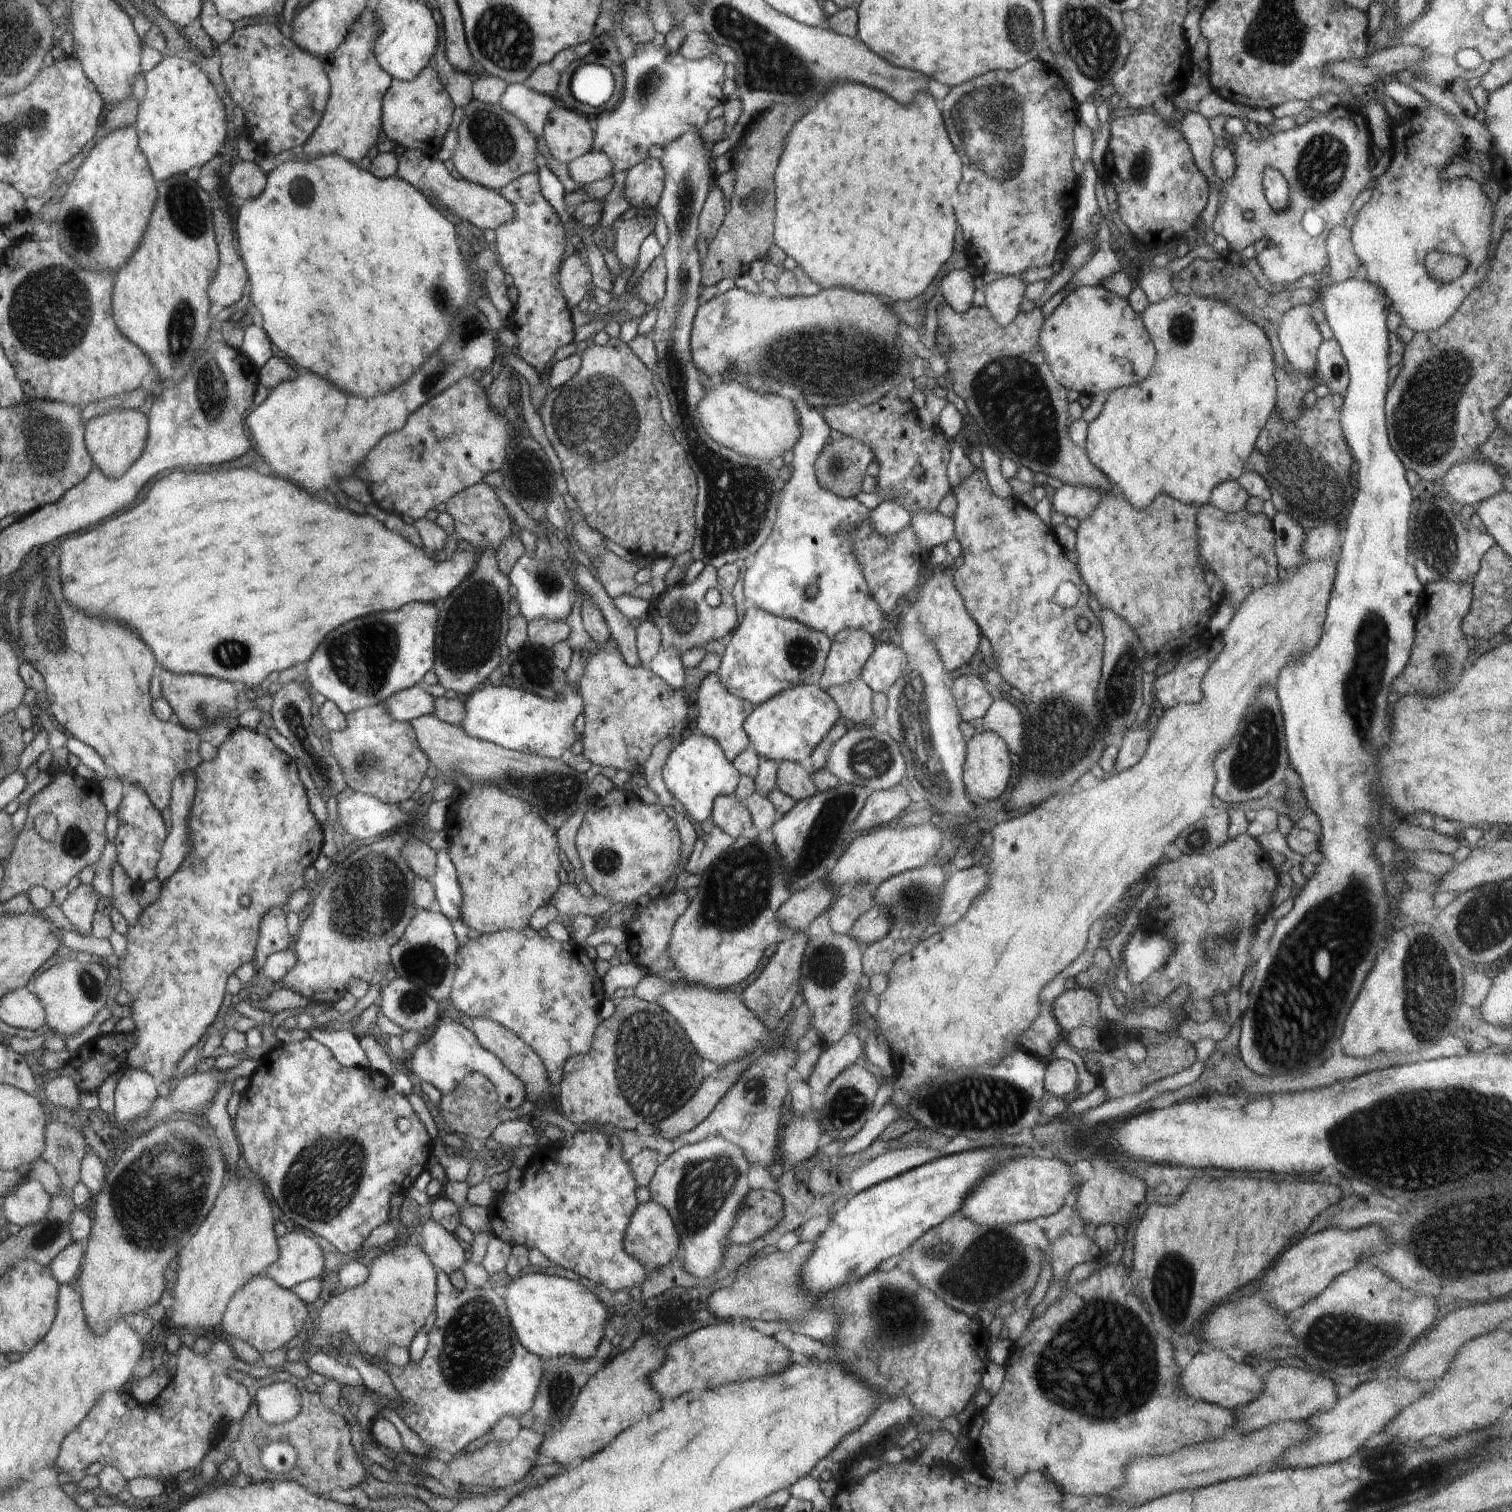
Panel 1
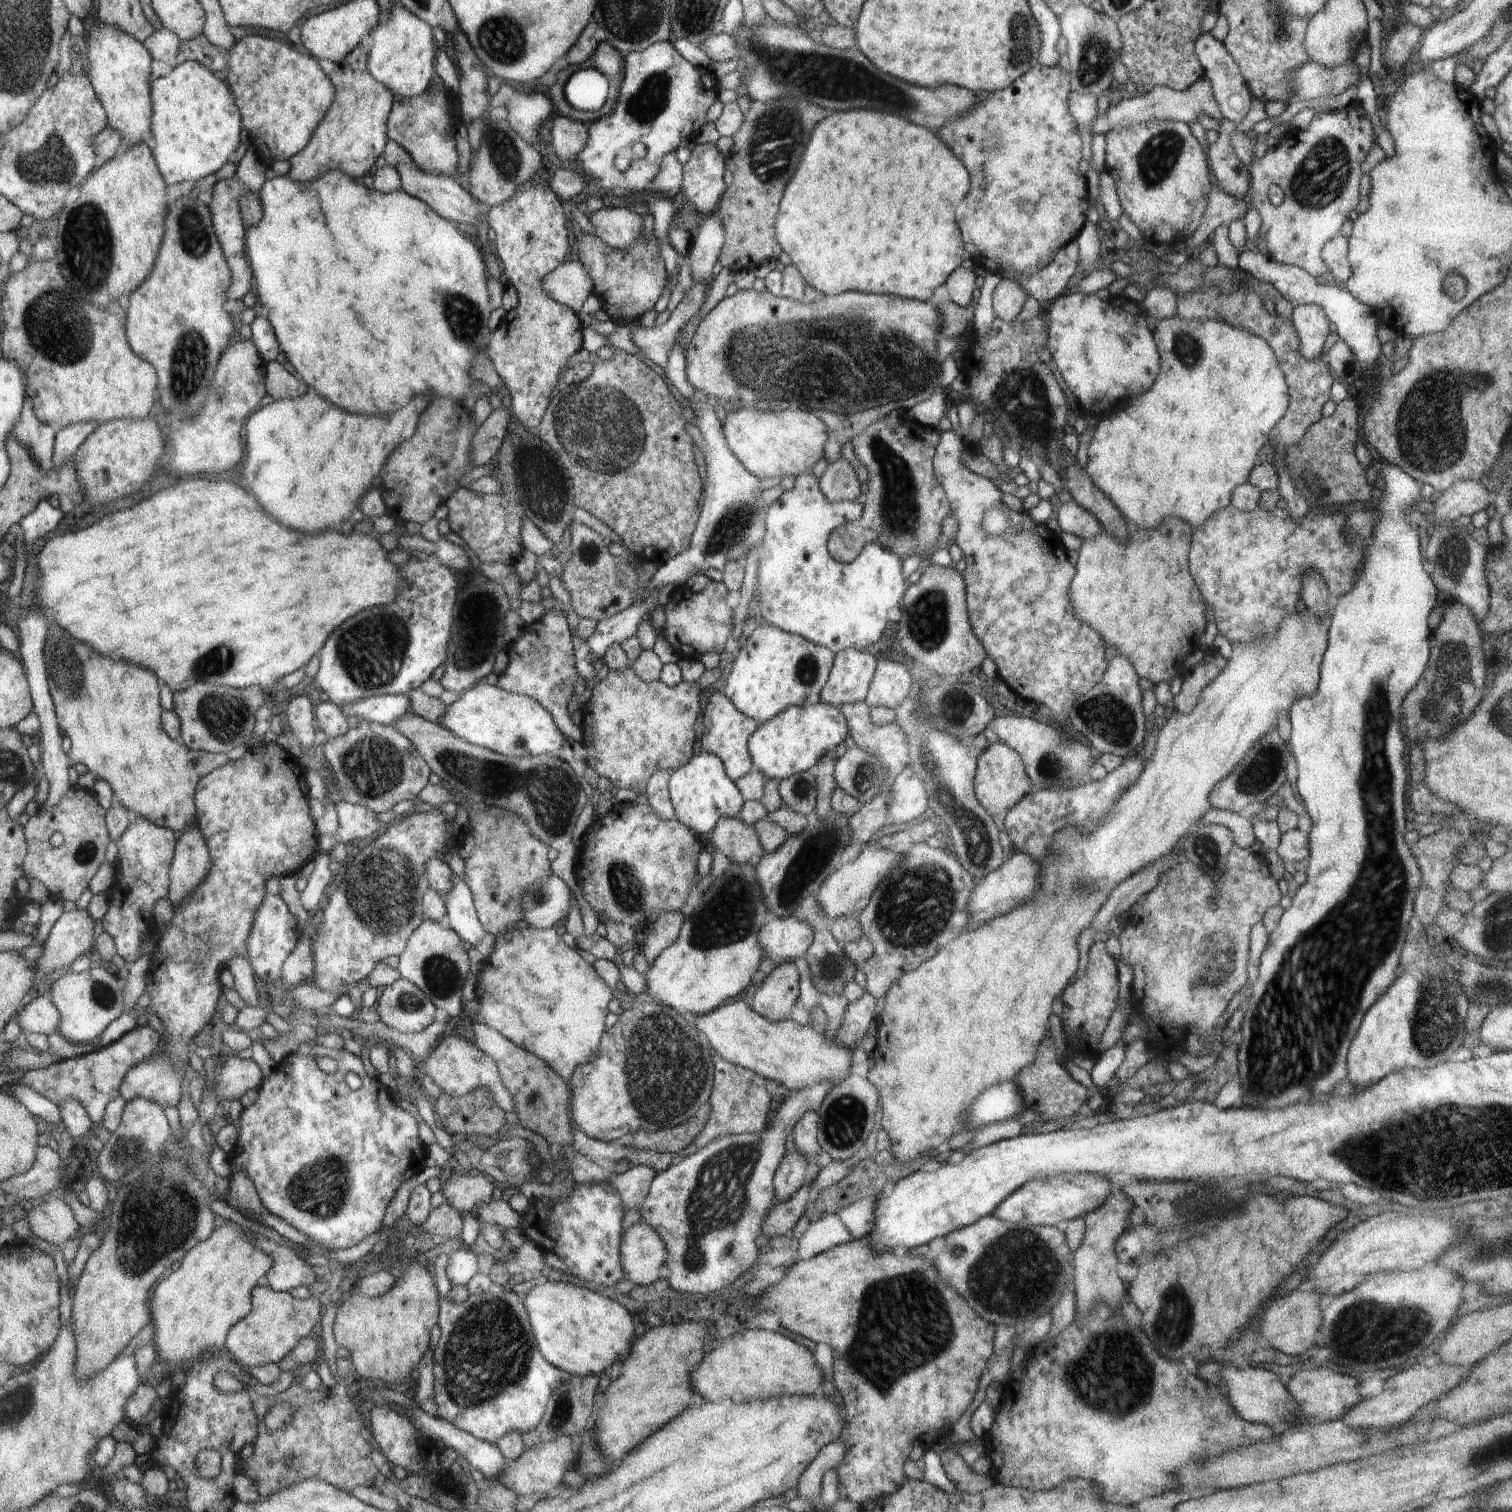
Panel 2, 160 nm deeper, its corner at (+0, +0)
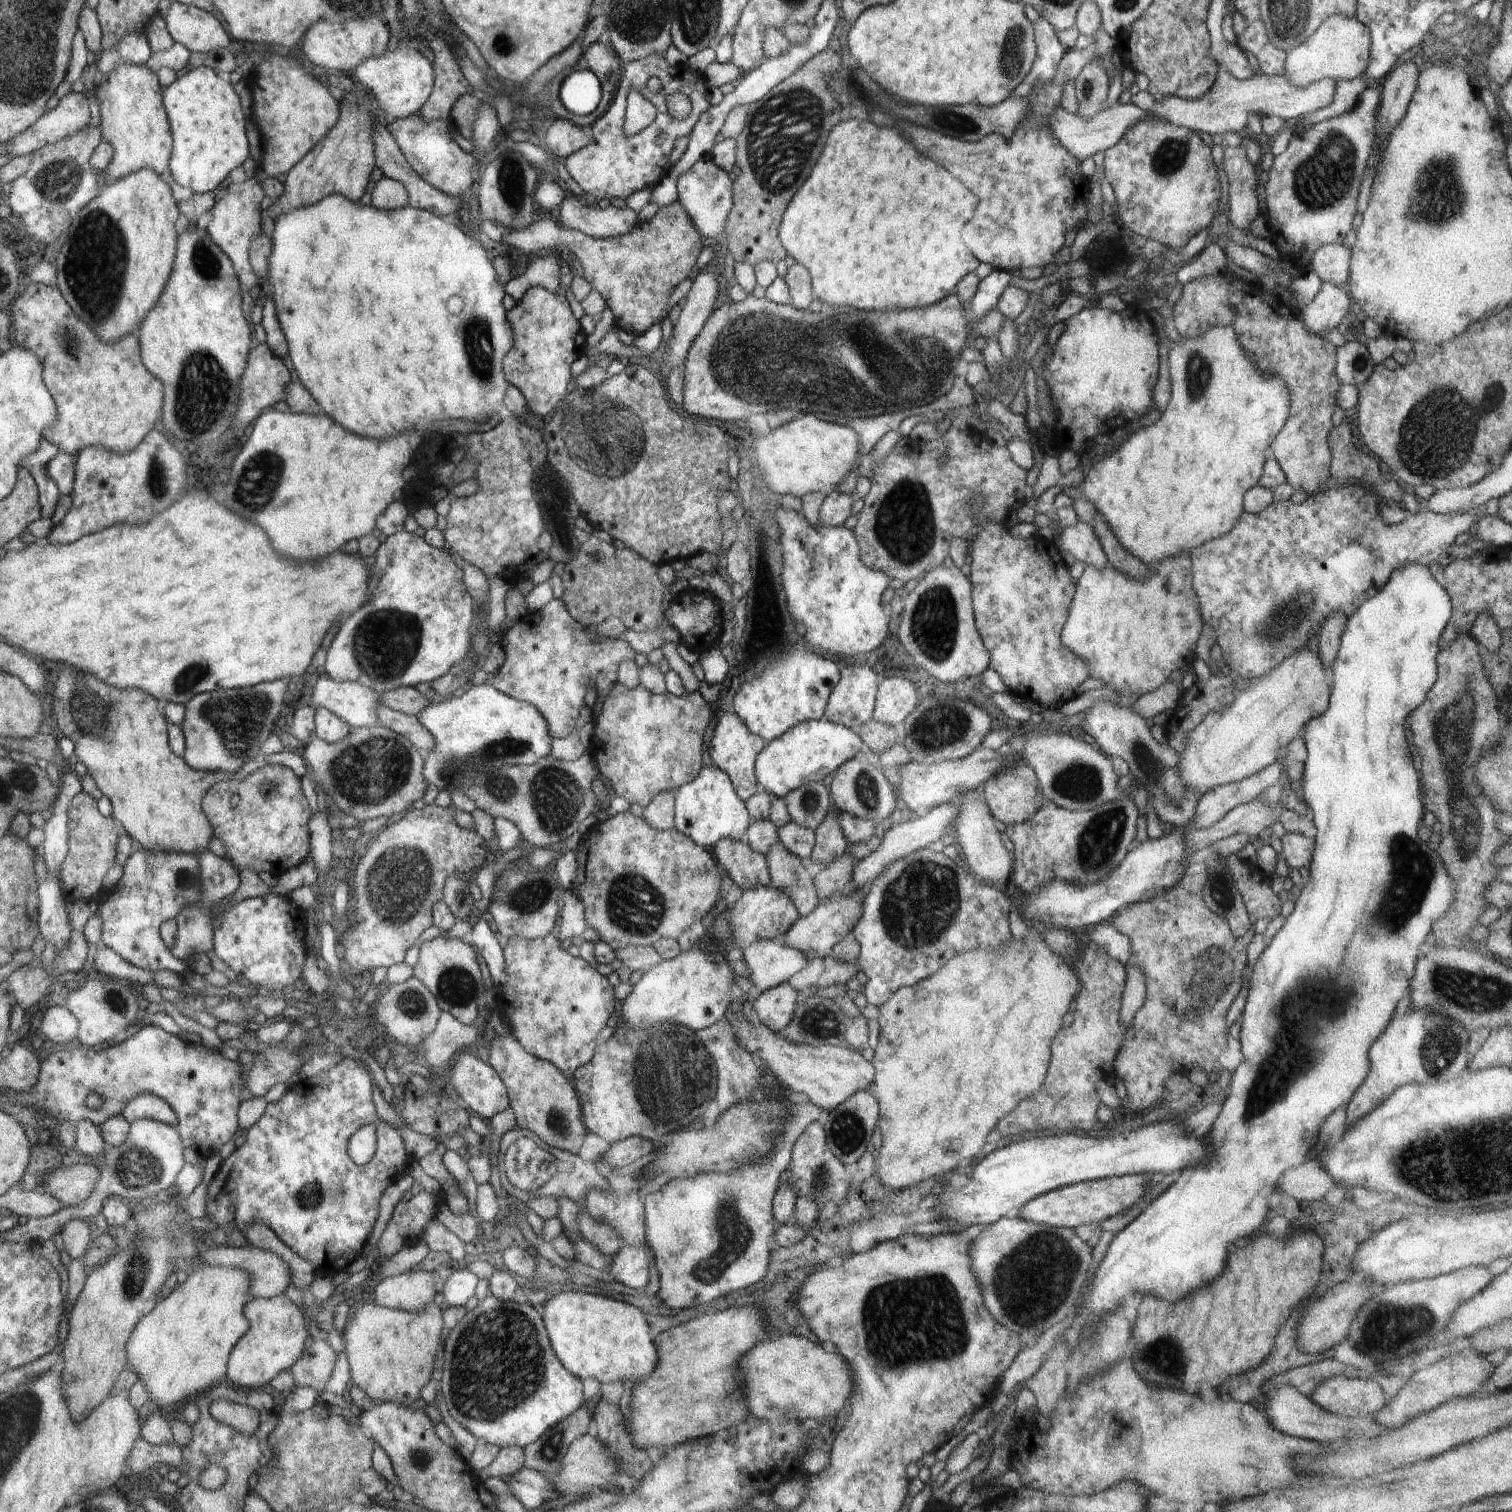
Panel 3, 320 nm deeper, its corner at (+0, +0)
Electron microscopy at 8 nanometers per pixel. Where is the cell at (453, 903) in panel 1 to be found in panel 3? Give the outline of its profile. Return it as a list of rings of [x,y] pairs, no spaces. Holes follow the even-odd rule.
[[[481,918],[471,920],[468,941],[480,950],[490,970],[495,986],[504,985],[509,975],[503,949],[500,947],[495,932],[489,927],[489,923]]]

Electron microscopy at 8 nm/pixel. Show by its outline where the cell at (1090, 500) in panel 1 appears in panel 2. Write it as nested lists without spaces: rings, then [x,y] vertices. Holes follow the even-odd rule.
[[[1072,501],[1059,508],[1057,520],[1062,531],[1074,534],[1082,540],[1095,539],[1103,532],[1097,518],[1083,506]]]

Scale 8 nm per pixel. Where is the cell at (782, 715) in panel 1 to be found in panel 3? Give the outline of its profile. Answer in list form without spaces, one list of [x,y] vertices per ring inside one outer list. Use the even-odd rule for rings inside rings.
[[[825,718],[804,721],[766,744],[756,757],[755,775],[759,786],[764,787],[772,798],[784,799],[789,792],[802,785],[832,779],[837,768],[853,759],[861,747],[864,744],[856,730],[836,725]]]

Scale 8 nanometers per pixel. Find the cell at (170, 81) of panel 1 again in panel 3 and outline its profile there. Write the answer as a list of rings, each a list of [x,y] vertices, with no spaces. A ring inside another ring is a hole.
[[[198,67],[178,74],[174,83],[164,89],[164,108],[167,108],[171,132],[174,134],[174,147],[167,175],[194,193],[204,194],[214,190],[230,174],[232,168],[238,168],[250,156],[240,98],[228,82],[216,76],[214,69]]]

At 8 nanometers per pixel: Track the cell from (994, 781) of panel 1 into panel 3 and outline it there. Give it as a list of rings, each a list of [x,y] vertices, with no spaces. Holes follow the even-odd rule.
[[[1019,762],[1012,772],[1006,771],[987,780],[983,794],[990,813],[1005,825],[1022,824],[1032,818],[1045,801],[1035,772],[1024,762]]]

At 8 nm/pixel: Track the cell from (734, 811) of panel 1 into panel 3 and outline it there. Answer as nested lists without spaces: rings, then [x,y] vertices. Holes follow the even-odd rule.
[[[722,839],[712,851],[720,866],[724,867],[726,876],[739,887],[753,889],[757,885],[772,886],[766,857],[756,852],[745,840]]]

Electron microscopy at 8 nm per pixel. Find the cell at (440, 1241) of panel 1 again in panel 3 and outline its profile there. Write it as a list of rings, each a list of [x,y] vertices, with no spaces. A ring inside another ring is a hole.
[[[454,1267],[448,1273],[447,1282],[442,1288],[442,1301],[446,1308],[451,1306],[464,1306],[469,1298],[474,1296],[479,1278],[468,1269]]]

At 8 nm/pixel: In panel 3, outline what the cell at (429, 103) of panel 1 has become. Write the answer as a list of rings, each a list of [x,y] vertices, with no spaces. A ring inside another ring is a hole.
[[[418,112],[407,119],[388,118],[385,124],[392,136],[395,136],[399,148],[411,163],[411,167],[428,184],[451,197],[460,198],[461,203],[466,202],[470,193],[470,186],[479,180],[478,161],[474,155],[465,152],[452,139],[451,130],[453,126],[450,121],[429,121],[427,123],[419,117]]]

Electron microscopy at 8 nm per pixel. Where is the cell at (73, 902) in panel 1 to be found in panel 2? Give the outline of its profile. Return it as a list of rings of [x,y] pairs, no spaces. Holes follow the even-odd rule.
[[[87,911],[62,913],[44,943],[42,956],[34,962],[39,981],[50,972],[66,972],[78,956],[88,954],[94,940],[94,922]]]

